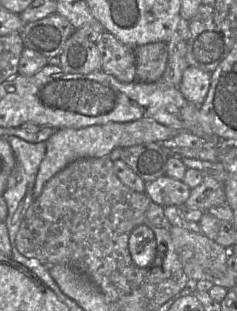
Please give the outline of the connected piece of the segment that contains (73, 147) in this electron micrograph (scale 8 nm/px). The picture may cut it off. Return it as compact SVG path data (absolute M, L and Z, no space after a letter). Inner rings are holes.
M138 119L129 122L109 122L102 125L73 129L57 129L46 141L46 152L40 163L33 188L33 199L38 197L45 185L55 174L68 164L82 158L101 158L108 156L115 148L128 148L150 142L171 140L181 131L172 126L161 124L153 119Z

